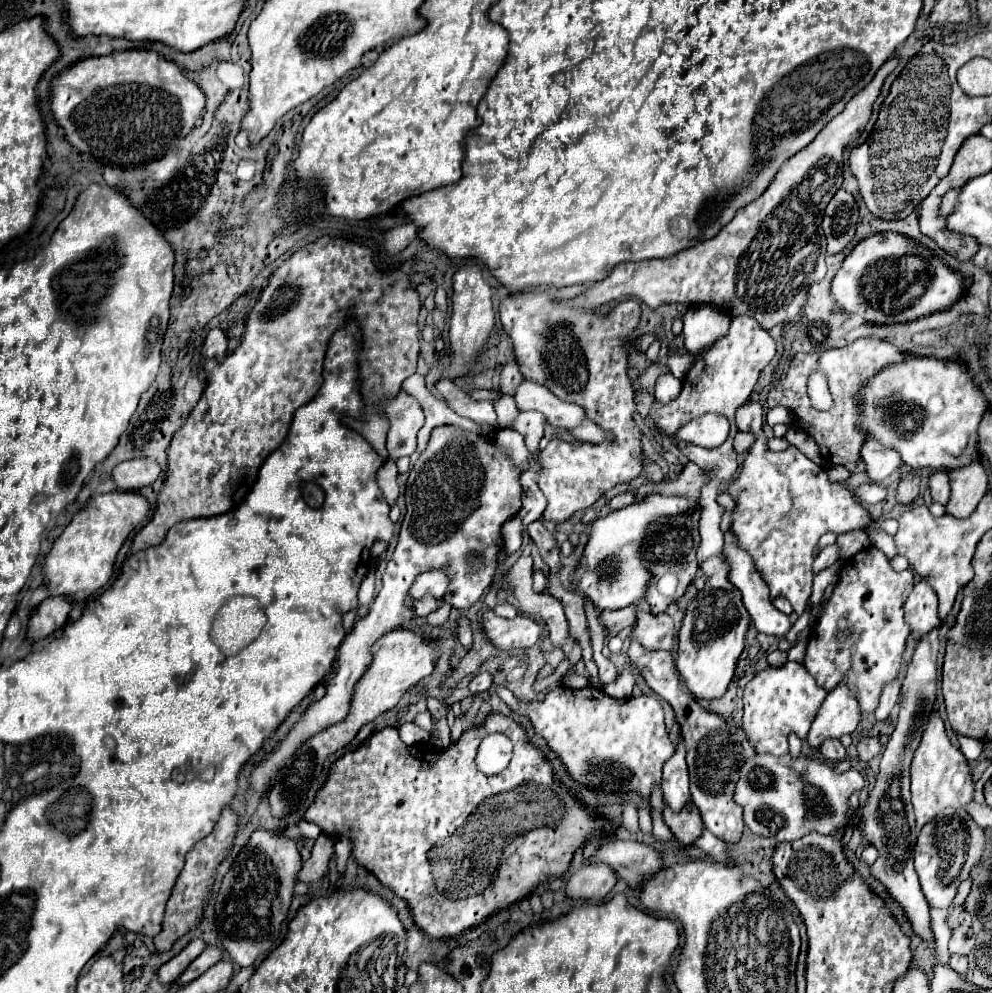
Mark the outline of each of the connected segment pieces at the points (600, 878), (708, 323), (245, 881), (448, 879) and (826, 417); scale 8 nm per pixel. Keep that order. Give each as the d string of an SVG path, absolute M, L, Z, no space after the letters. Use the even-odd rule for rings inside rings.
M589 863L583 869L575 871L565 887L569 899L591 899L601 901L617 883L617 875L611 867L603 863Z
M697 305L689 308L683 317L684 346L692 354L700 354L721 337L727 335L731 315L713 305Z
M257 829L247 847L237 855L215 897L215 925L219 939L237 965L251 967L261 955L281 943L283 921L289 915L297 873L301 867L303 861L295 841L265 829Z
M493 713L485 719L483 725L477 725L469 731L465 731L457 743L453 743L447 751L443 753L437 753L435 747L431 743L419 743L419 745L411 745L407 747L401 739L399 739L399 731L395 727L385 727L377 733L373 733L359 749L351 751L351 753L345 753L329 771L329 777L325 781L325 785L319 789L317 797L315 797L315 803L307 809L305 813L305 819L307 821L313 821L321 827L321 831L325 835L331 835L331 837L339 837L339 835L347 835L351 839L351 857L361 865L365 867L367 871L371 871L385 887L389 887L397 897L405 899L409 909L411 909L411 915L417 923L417 927L427 933L429 937L457 937L473 927L477 927L479 923L483 923L485 919L489 919L491 915L499 913L501 909L513 905L515 901L521 901L525 899L535 887L539 887L541 883L545 883L549 877L557 877L557 875L563 875L571 861L573 861L573 853L583 845L583 839L587 841L597 841L599 837L605 835L605 829L601 825L601 821L589 811L585 809L575 797L571 797L565 787L561 783L557 783L553 779L553 769L551 765L545 761L543 753L539 749L535 749L529 741L527 741L527 735L525 735L525 729L515 723L511 717L505 717L505 715L499 715L499 713ZM489 733L503 733L511 739L513 743L513 757L511 757L511 763L507 765L507 769L499 775L483 775L477 767L475 767L475 755L477 755L477 749L479 749L479 743L483 741L483 737L487 737Z
M857 339L841 349L817 351L817 353L797 353L791 359L787 377L775 389L771 389L767 397L767 405L785 407L793 411L795 427L801 431L805 429L805 433L817 443L821 455L829 463L843 465L849 471L853 471L859 461L861 447L865 443L865 433L857 427L857 411L855 411L855 399L857 399L859 387L861 383L865 383L865 379L873 377L873 373L881 371L881 367L887 367L889 363L901 363L901 359L903 359L901 351L881 339ZM813 369L823 371L829 383L831 397L833 397L833 407L825 413L815 411L807 397L807 377Z

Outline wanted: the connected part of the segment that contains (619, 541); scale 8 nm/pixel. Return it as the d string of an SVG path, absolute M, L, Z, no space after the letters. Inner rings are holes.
M649 495L641 503L633 503L625 509L611 511L609 515L595 519L581 561L577 569L571 573L573 589L577 593L583 593L599 611L621 609L643 599L645 587L651 579L649 571L643 567L641 561L641 545L649 523L663 515L679 515L687 511L689 511L689 501L685 497Z

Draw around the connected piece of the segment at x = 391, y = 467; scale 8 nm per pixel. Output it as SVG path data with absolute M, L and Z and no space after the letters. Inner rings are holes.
M387 459L381 469L377 471L377 485L381 487L385 499L389 505L395 505L395 499L399 495L399 487L397 487L397 467L393 459Z

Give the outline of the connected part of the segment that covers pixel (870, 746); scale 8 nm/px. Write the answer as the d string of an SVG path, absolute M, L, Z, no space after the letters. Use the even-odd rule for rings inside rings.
M863 737L857 745L857 753L861 761L871 761L881 751L881 743L877 737Z

